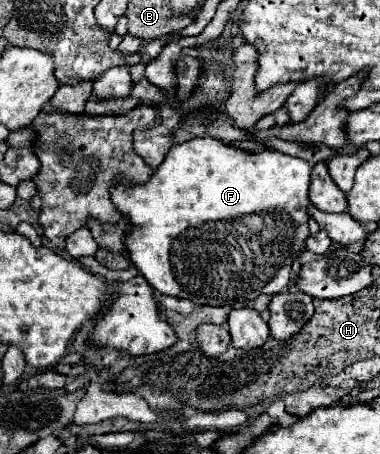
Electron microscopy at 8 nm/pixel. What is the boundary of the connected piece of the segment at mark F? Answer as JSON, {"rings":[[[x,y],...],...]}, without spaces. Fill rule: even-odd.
{"rings":[[[212,136],[192,138],[188,142],[172,146],[170,152],[166,154],[164,162],[156,168],[156,172],[148,180],[148,184],[132,186],[132,190],[128,186],[112,188],[112,202],[114,202],[114,206],[122,208],[122,214],[130,222],[126,248],[130,252],[132,264],[144,274],[144,278],[148,280],[148,284],[154,290],[158,290],[158,292],[162,292],[166,296],[188,298],[194,304],[236,306],[236,300],[256,300],[256,296],[260,296],[260,294],[274,296],[274,294],[282,292],[288,286],[288,282],[290,282],[292,262],[306,250],[304,242],[310,236],[310,230],[308,230],[310,172],[312,172],[312,166],[306,160],[302,160],[302,158],[294,158],[294,156],[288,156],[284,152],[276,152],[276,150],[270,150],[270,148],[264,148],[264,150],[258,150],[258,152],[246,152],[242,148],[226,144],[226,142],[222,142],[218,138],[212,138]]]}

